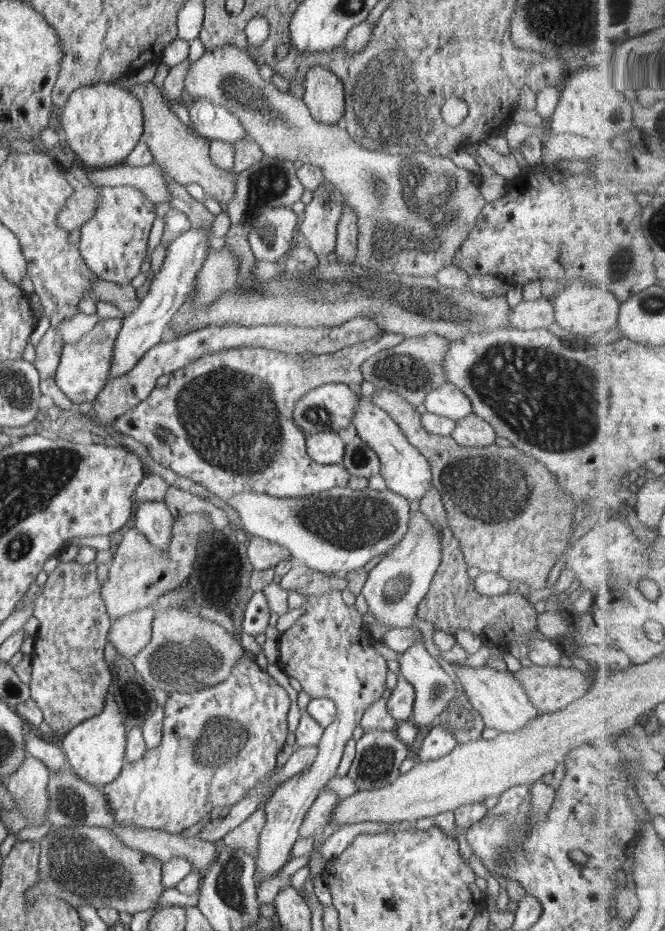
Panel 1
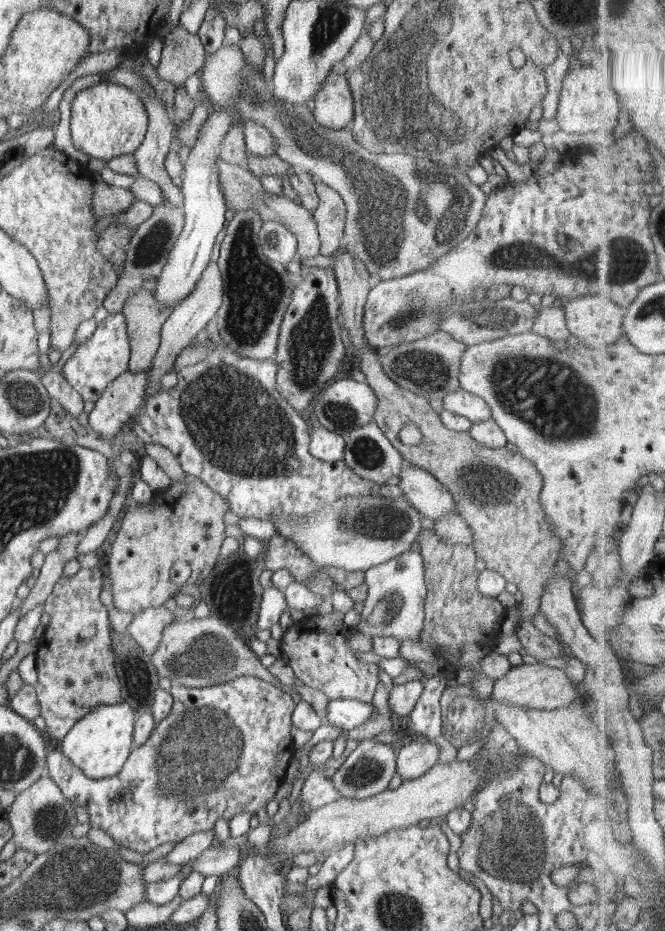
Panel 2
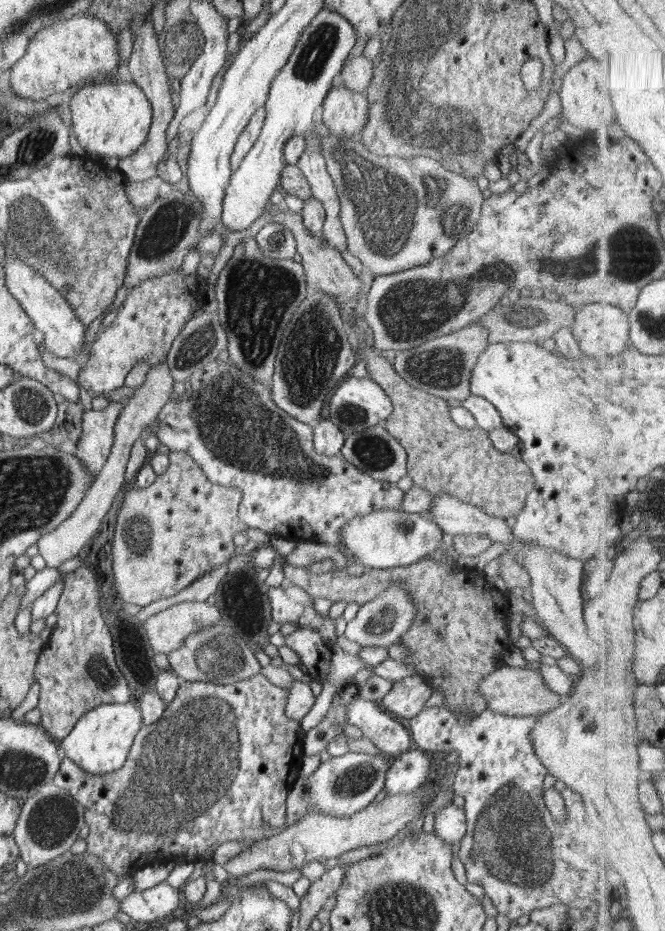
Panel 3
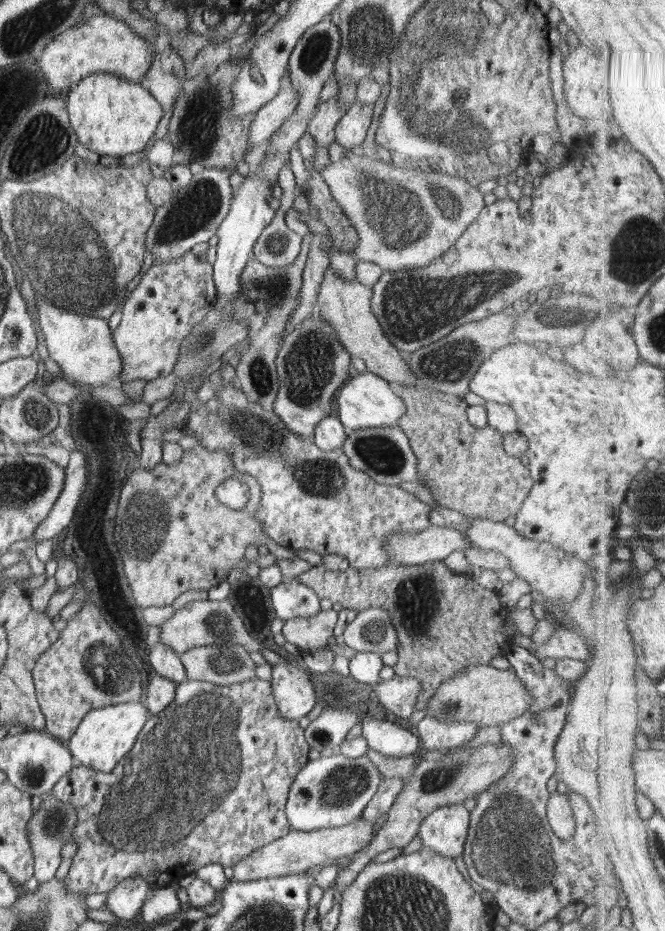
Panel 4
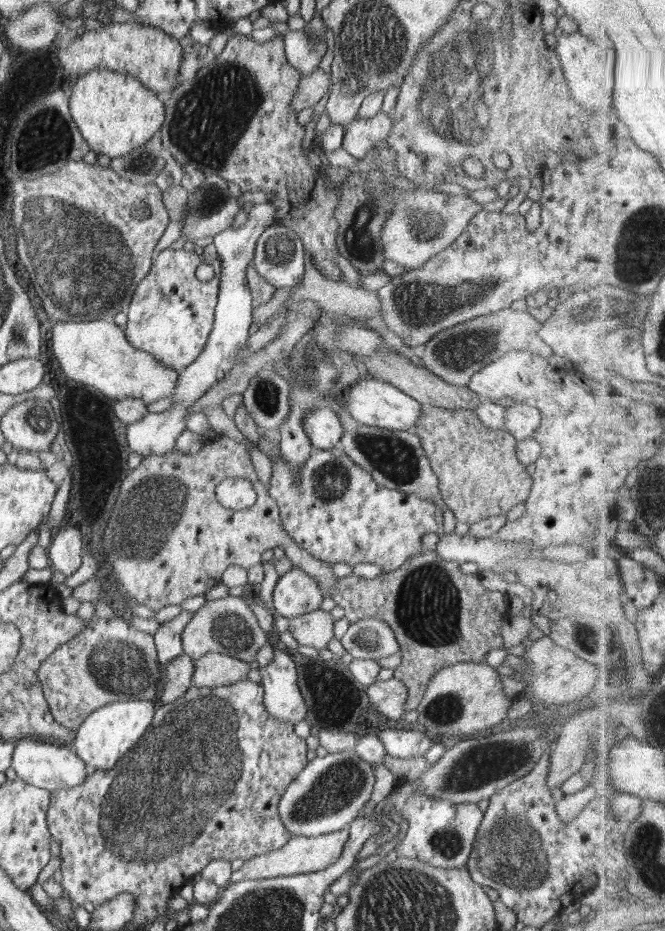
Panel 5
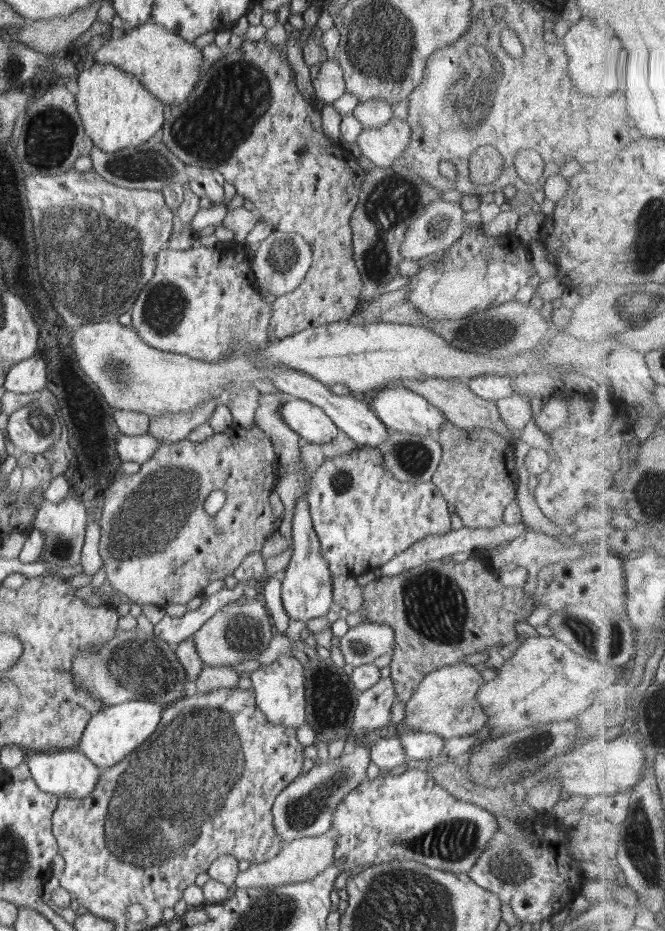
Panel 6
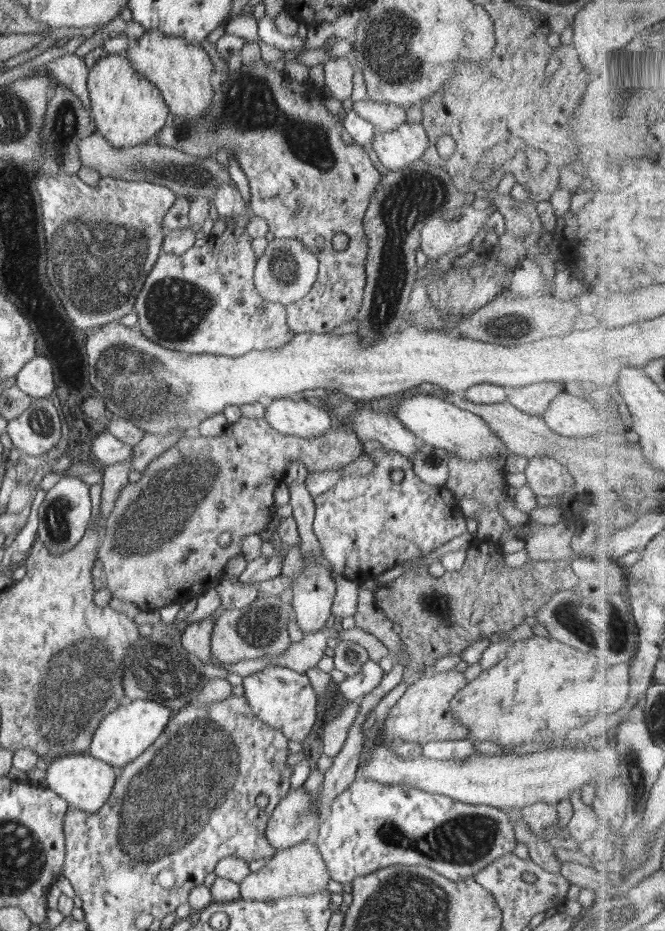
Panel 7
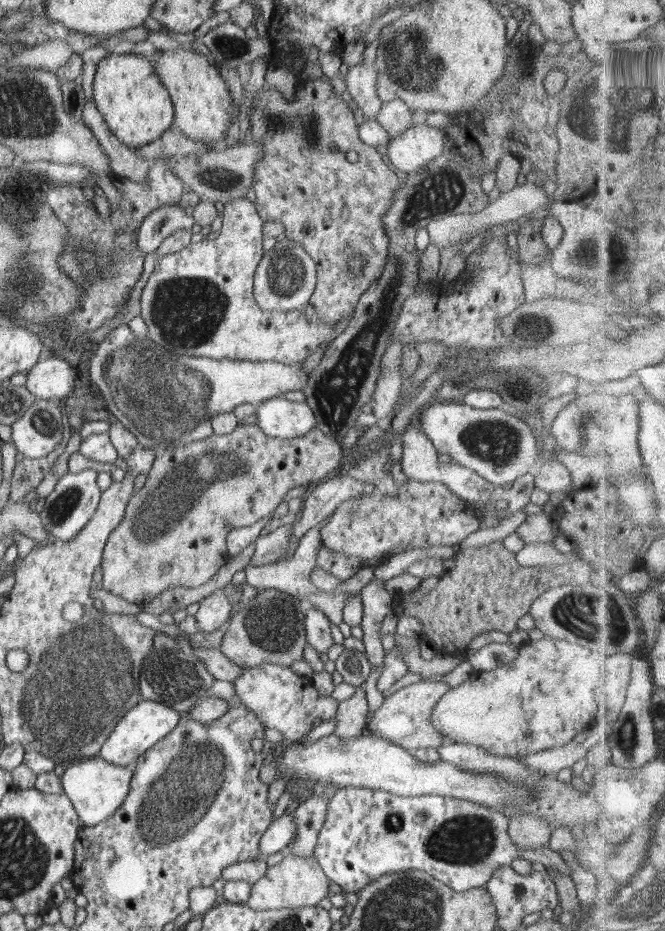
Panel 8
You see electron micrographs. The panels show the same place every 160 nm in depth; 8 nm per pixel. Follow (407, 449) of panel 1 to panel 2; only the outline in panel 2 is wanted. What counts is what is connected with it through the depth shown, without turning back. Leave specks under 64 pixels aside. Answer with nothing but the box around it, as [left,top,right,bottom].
[397,460,459,521]

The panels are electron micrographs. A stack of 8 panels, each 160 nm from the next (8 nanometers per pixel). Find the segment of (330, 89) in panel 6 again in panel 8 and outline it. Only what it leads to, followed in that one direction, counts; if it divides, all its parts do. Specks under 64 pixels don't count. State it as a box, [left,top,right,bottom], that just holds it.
[345,63,384,119]

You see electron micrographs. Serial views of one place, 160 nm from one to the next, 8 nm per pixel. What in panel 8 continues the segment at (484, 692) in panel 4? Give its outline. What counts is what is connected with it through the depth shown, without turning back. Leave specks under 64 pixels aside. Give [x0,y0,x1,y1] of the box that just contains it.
[366,678,449,751]

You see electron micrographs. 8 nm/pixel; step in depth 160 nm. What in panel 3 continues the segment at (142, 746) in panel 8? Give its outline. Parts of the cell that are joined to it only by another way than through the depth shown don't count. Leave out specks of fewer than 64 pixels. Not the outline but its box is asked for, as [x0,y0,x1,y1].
[61,701,143,775]

